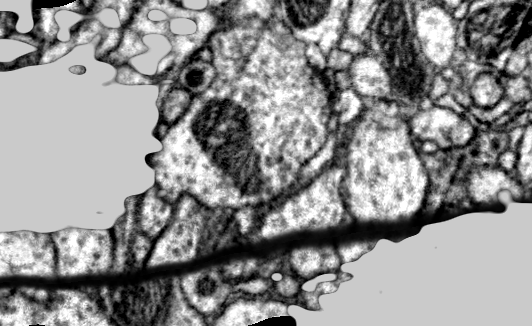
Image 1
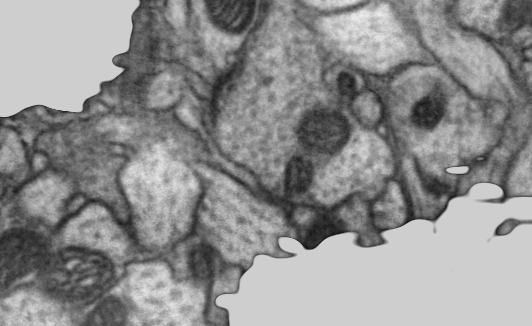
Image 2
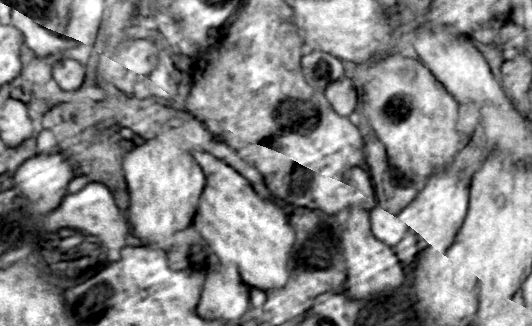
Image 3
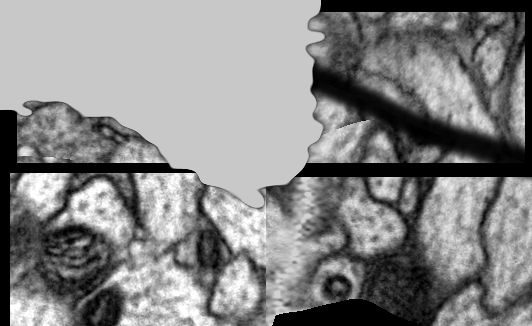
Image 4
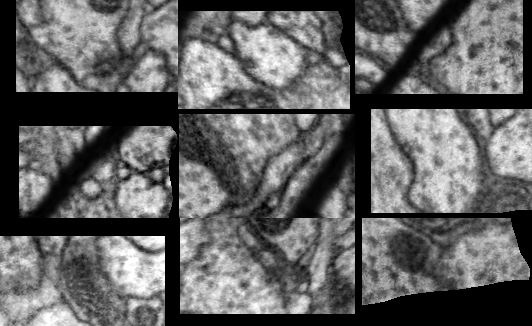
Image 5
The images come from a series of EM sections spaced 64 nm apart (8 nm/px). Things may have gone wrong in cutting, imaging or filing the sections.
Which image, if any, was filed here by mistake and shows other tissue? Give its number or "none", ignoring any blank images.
none

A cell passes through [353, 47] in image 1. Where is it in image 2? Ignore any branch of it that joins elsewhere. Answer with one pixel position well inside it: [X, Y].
[177, 53]

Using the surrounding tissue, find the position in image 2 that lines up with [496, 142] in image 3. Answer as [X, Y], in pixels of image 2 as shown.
[525, 141]

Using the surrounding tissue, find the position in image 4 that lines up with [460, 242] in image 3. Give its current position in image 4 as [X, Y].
[502, 192]

